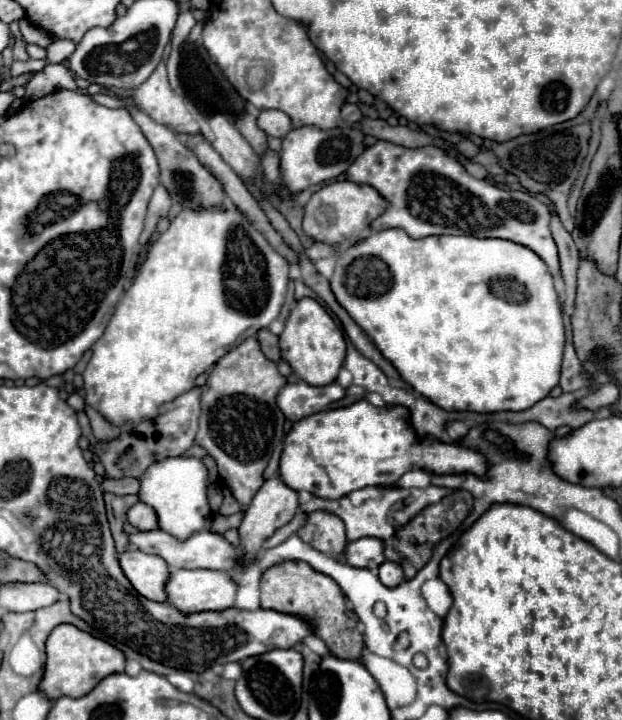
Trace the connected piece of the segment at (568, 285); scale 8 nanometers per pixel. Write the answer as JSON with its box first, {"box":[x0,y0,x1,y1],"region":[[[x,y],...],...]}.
{"box":[549,206,579,304],"region":[[[549,206],[551,210],[551,232],[555,238],[555,244],[559,248],[559,258],[561,258],[561,270],[563,270],[563,282],[565,282],[565,292],[567,292],[567,304],[575,302],[575,288],[577,288],[577,280],[575,280],[575,272],[579,268],[579,250],[571,238],[571,234],[563,228],[555,206]]]}

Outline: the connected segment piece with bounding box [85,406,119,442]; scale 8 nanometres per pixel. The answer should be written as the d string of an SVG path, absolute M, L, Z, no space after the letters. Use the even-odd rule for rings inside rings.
M87 406L85 412L87 412L89 420L91 420L91 428L93 428L93 434L95 434L97 440L107 442L107 438L115 438L115 434L119 434L119 428L113 426L113 424L109 424L109 422L107 422L97 410L93 410L91 406Z

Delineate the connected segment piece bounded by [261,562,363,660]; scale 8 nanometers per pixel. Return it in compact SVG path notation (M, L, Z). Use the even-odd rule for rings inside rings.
M283 562L269 568L261 578L261 608L279 610L283 614L299 616L313 626L313 634L319 636L329 652L337 658L359 660L363 652L363 638L357 630L357 616L347 608L347 600L337 582L325 574L315 572L305 562Z

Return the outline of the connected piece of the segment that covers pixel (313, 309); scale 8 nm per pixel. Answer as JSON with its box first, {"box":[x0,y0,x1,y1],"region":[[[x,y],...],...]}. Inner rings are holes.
{"box":[281,298,345,386],"region":[[[301,298],[291,310],[285,330],[281,332],[281,354],[283,360],[291,364],[293,372],[301,376],[311,386],[327,386],[335,382],[339,368],[345,360],[345,336],[327,310],[313,298]]]}

